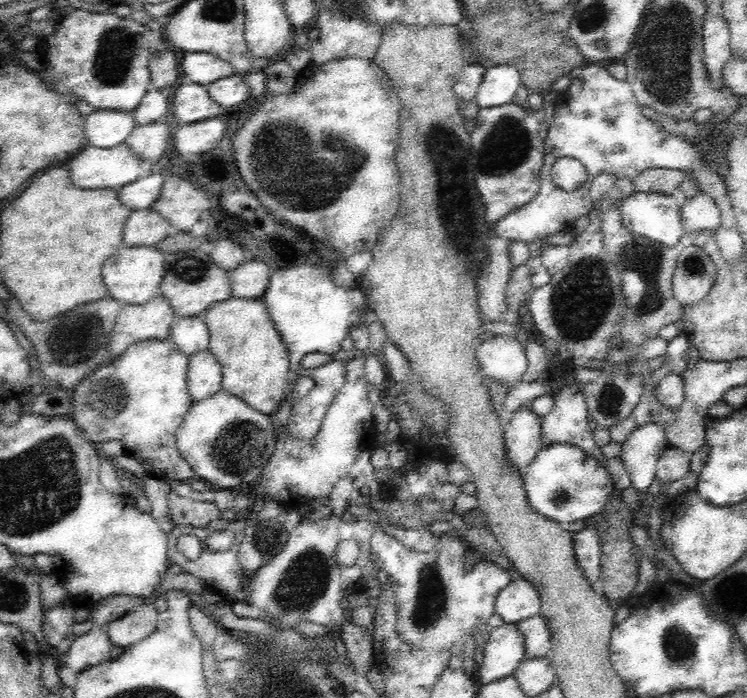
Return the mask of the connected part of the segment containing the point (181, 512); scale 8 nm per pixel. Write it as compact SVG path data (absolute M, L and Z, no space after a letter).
M171 490L168 494L169 511L176 524L192 525L206 530L208 523L221 517L221 511L214 501L203 502L179 496Z

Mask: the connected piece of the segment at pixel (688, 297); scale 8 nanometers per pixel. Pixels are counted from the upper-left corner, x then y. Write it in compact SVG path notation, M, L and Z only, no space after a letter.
M701 246L679 248L672 280L674 298L682 306L701 301L714 286L717 268L711 255Z

